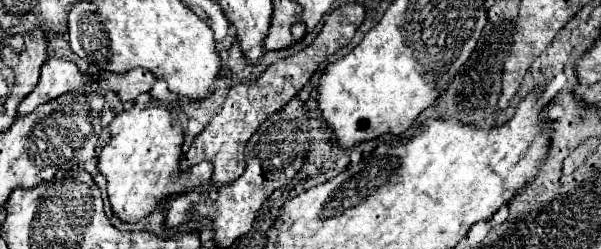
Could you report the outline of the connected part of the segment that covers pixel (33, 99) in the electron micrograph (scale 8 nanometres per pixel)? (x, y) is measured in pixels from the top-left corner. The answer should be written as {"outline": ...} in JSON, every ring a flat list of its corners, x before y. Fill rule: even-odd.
{"outline":[[50,58,42,66,38,86,32,90,32,94,28,94,28,98,24,98,24,102,20,102,18,116,32,114,36,110,36,106,50,102,54,98,60,98,60,96,80,88,86,82,88,82,88,78,84,74,80,74,76,64]]}

